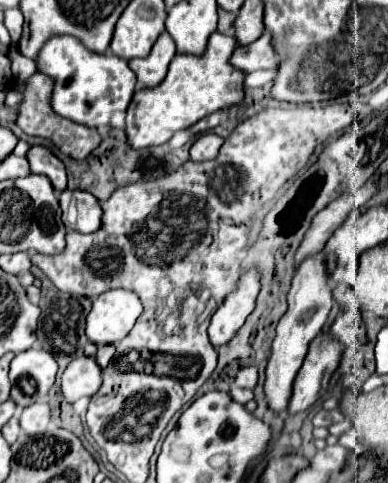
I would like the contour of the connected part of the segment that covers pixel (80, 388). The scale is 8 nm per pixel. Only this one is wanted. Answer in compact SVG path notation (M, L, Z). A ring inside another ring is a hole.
M75 358L63 372L63 396L69 404L83 396L93 396L101 386L101 370L95 358Z

